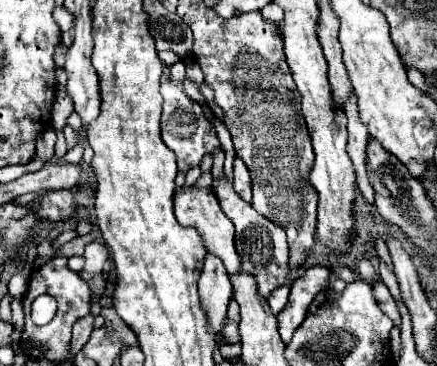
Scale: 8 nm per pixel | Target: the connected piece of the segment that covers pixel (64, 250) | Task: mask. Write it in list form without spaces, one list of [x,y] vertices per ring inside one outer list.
[[[87,234],[87,236],[77,236],[75,240],[67,242],[65,246],[61,246],[57,250],[55,256],[65,256],[65,258],[71,258],[71,256],[83,256],[83,248],[87,242],[91,242],[95,236],[93,234]]]

